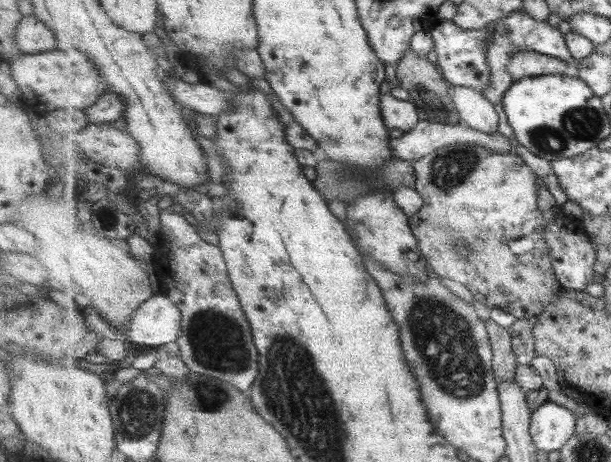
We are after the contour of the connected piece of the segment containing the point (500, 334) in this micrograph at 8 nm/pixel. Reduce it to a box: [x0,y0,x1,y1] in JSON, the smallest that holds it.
[484,318,519,382]

